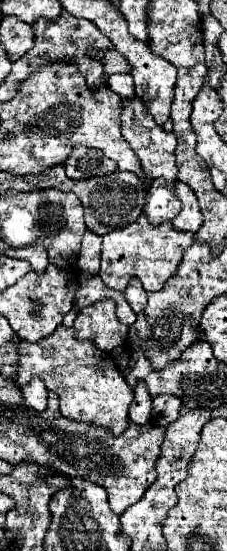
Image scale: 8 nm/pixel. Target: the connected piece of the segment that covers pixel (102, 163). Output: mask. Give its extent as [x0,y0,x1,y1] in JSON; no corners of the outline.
[64,146,116,180]

